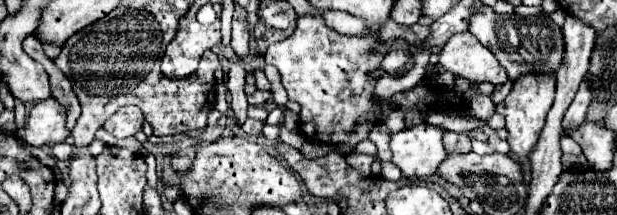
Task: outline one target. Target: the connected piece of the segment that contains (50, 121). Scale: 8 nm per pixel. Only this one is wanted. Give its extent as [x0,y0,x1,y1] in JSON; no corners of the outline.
[18,98,70,146]

